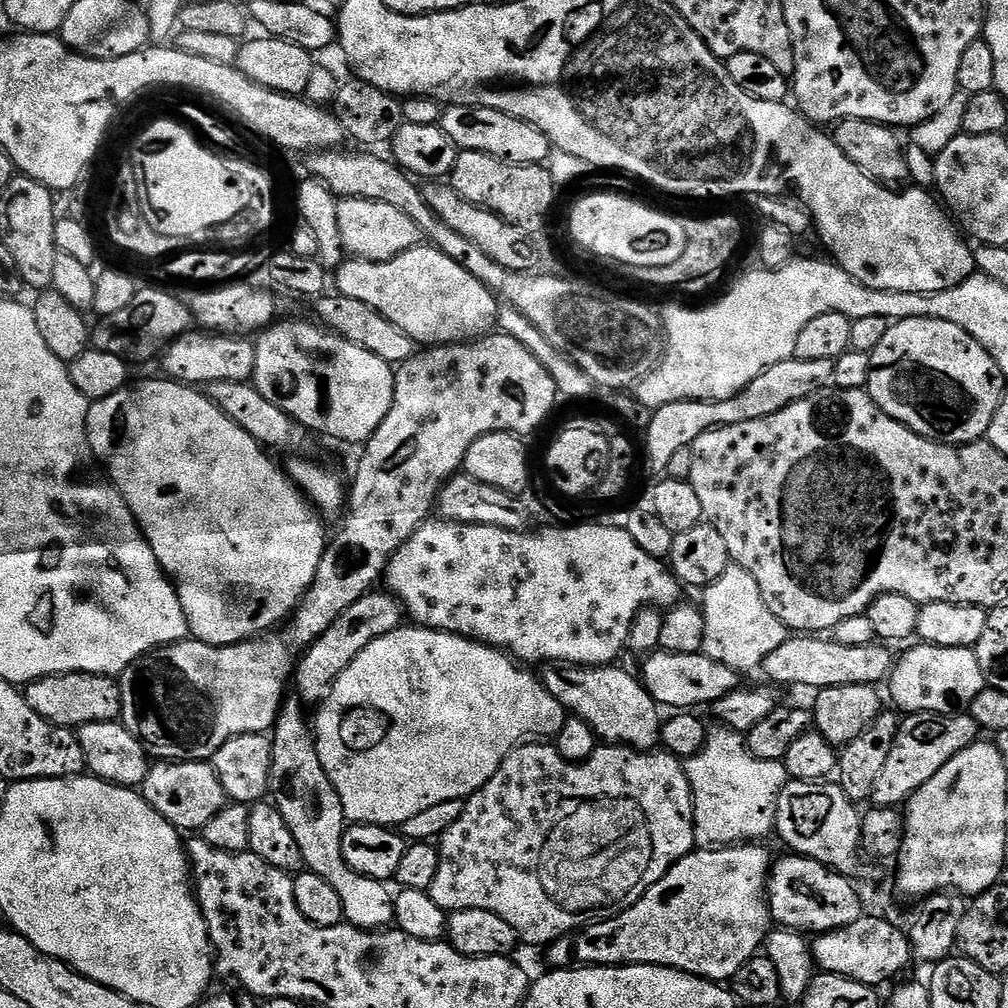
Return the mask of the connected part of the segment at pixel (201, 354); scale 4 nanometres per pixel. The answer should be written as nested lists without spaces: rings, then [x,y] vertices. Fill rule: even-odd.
[[[189,330],[183,336],[177,336],[164,349],[163,375],[178,384],[189,386],[207,386],[214,382],[251,381],[254,374],[255,353],[255,343],[243,336],[221,336],[219,332]]]

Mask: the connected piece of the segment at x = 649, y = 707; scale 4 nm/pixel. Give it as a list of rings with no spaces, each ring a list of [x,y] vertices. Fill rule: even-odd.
[[[552,662],[543,669],[542,683],[551,696],[558,698],[565,713],[582,718],[582,722],[590,725],[596,737],[605,745],[623,744],[626,748],[637,750],[655,749],[660,744],[661,709],[654,697],[644,689],[643,679],[639,675],[631,676],[626,669],[616,667],[620,666],[577,666],[563,662]]]

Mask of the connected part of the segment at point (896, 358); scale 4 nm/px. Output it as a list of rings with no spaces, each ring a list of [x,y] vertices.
[[[910,318],[909,320],[897,320],[885,328],[888,329],[881,334],[876,349],[871,349],[870,352],[870,378],[866,390],[872,401],[886,414],[890,414],[890,418],[902,422],[902,426],[914,430],[919,436],[936,440],[939,444],[974,444],[983,441],[990,430],[990,422],[994,422],[994,414],[998,410],[1002,398],[1006,395],[1006,388],[1004,388],[1006,378],[1002,374],[1002,370],[998,370],[998,362],[994,362],[994,358],[990,358],[990,354],[986,354],[986,350],[982,350],[979,342],[970,338],[970,334],[966,334],[966,330],[962,330],[962,326],[954,326],[954,322],[946,322],[938,318]]]

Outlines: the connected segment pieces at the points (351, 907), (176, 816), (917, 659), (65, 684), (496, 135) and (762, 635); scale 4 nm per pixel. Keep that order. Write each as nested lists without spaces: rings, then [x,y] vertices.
[[[285,699],[272,727],[271,799],[282,818],[286,818],[286,826],[290,826],[290,831],[294,833],[298,850],[302,850],[304,868],[318,874],[318,878],[326,878],[326,882],[334,886],[338,898],[342,898],[345,921],[355,928],[387,929],[396,914],[393,893],[388,893],[387,883],[350,870],[350,866],[346,866],[346,858],[342,858],[342,838],[346,827],[342,798],[338,798],[338,790],[334,790],[334,782],[330,782],[322,766],[318,740],[304,712],[307,712],[305,705],[299,699]]]
[[[161,760],[153,763],[144,779],[142,795],[158,814],[162,814],[162,818],[185,833],[192,832],[188,834],[203,830],[206,822],[210,822],[210,818],[214,818],[214,814],[218,814],[226,803],[218,774],[211,763],[199,760]]]
[[[923,642],[913,643],[912,646],[909,652],[904,652],[901,656],[899,653],[898,659],[891,665],[886,681],[886,689],[888,688],[893,702],[897,704],[895,707],[904,714],[937,712],[947,716],[971,709],[974,698],[978,698],[978,694],[982,694],[986,687],[982,666],[978,666],[975,651],[971,648]]]
[[[67,672],[33,680],[23,689],[23,693],[26,702],[30,702],[30,710],[34,710],[34,714],[42,714],[46,722],[63,728],[78,730],[90,722],[111,724],[120,720],[122,694],[119,683],[110,676],[99,676],[89,672]]]
[[[452,104],[443,109],[439,126],[454,138],[456,147],[465,152],[485,152],[511,164],[544,164],[553,146],[530,122],[522,122],[502,110],[476,108],[472,104]]]
[[[731,563],[726,574],[718,578],[710,587],[703,589],[702,607],[706,618],[706,638],[704,639],[705,656],[714,658],[735,668],[737,673],[745,674],[751,668],[759,669],[764,663],[766,654],[778,650],[782,642],[790,639],[790,629],[773,614],[770,606],[758,590],[758,582],[742,566]]]

